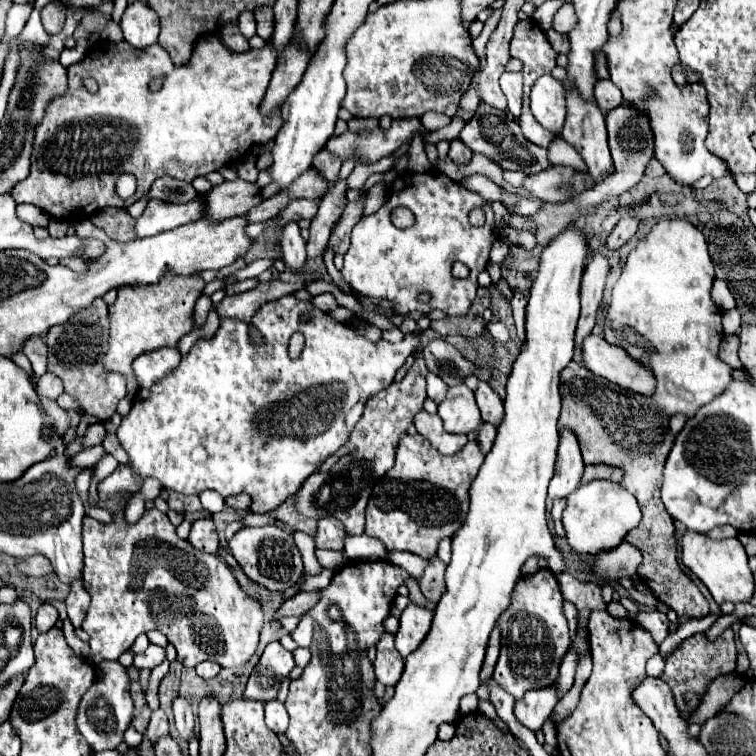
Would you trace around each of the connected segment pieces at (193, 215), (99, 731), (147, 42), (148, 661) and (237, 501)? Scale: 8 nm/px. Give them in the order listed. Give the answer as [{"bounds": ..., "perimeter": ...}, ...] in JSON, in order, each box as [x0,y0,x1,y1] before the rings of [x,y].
[{"bounds":[135,200,197,238],"perimeter":[[[149,200],[145,206],[145,212],[137,218],[135,224],[135,236],[147,238],[155,236],[165,230],[173,230],[177,226],[195,222],[197,218],[197,200],[189,204],[171,204],[163,200]]]},{"bounds":[77,660,133,752],"perimeter":[[[103,660],[97,664],[99,680],[83,694],[81,706],[77,710],[77,730],[87,740],[93,752],[103,750],[117,750],[123,742],[125,730],[131,726],[133,720],[133,700],[129,696],[129,676],[127,670],[115,660]]]},{"bounds":[121,2,159,50],"perimeter":[[[133,2],[125,8],[125,14],[121,18],[121,30],[131,46],[145,50],[153,46],[153,42],[157,42],[159,38],[159,18],[145,4]]]},{"bounds":[133,644,165,670],"perimeter":[[[149,644],[149,648],[147,648],[145,652],[135,654],[135,658],[133,658],[133,666],[139,668],[139,670],[143,670],[143,668],[153,670],[153,668],[159,666],[163,660],[165,660],[165,648],[159,648],[159,646]]]},{"bounds":[225,494,251,510],"perimeter":[[[237,494],[233,495],[233,498],[227,498],[225,502],[227,502],[227,506],[231,506],[231,508],[245,510],[248,509],[251,504],[251,497],[247,494]]]}]

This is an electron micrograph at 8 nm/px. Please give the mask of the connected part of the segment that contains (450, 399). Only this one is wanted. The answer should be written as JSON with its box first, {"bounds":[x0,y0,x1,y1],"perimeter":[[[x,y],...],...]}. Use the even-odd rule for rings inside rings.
{"bounds":[439,384,483,434],"perimeter":[[[457,384],[447,390],[445,400],[439,404],[439,416],[445,424],[445,430],[451,434],[475,432],[483,422],[475,396],[465,384]]]}

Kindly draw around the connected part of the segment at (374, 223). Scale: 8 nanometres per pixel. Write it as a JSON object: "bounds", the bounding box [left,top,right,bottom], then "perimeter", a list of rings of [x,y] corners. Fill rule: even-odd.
{"bounds":[341,170,497,316],"perimeter":[[[405,170],[397,176],[391,188],[393,194],[385,204],[409,208],[417,222],[403,230],[395,228],[389,212],[385,212],[385,204],[377,214],[363,216],[351,232],[351,246],[341,270],[343,280],[363,296],[393,300],[397,314],[409,314],[415,310],[421,314],[443,310],[447,316],[467,314],[477,292],[477,274],[485,270],[489,248],[497,238],[491,208],[481,196],[467,192],[443,174],[417,174]],[[475,208],[481,208],[487,216],[481,228],[475,228],[469,222],[469,212]],[[457,260],[469,266],[469,278],[457,280],[451,276],[451,266]],[[419,292],[431,292],[431,302],[421,304],[417,300]]]}

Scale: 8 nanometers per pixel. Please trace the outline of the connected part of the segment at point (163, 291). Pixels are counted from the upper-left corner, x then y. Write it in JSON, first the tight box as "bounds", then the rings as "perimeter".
{"bounds":[103,274,205,400],"perimeter":[[[199,274],[191,278],[163,278],[157,286],[127,286],[119,290],[117,300],[109,306],[109,350],[103,356],[103,368],[127,378],[127,396],[133,400],[137,394],[137,378],[131,368],[133,360],[161,346],[177,346],[179,338],[193,330],[191,316],[205,282]]]}

